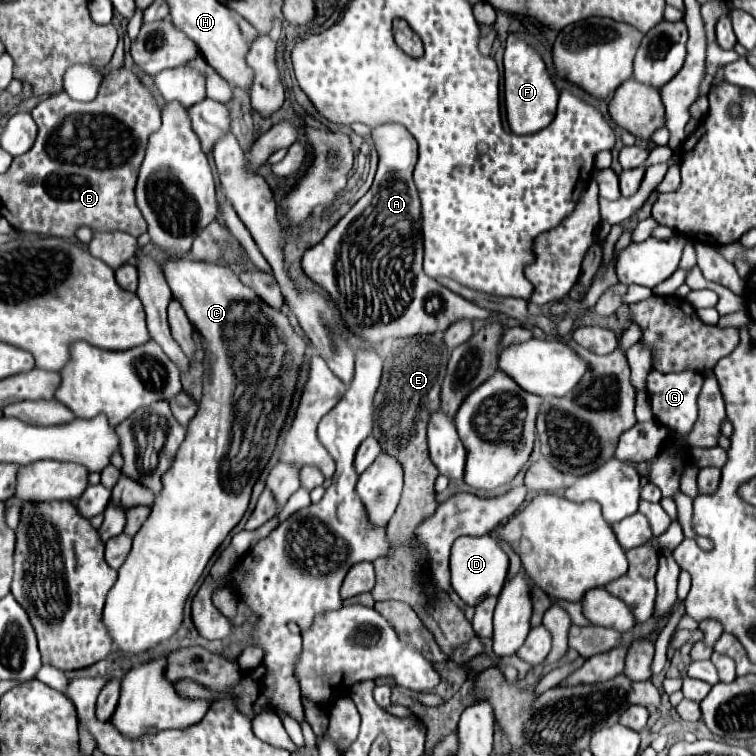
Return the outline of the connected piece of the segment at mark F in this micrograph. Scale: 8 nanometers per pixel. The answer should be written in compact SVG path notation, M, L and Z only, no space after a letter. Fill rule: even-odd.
M509 34L503 56L504 100L507 124L517 135L534 134L549 125L557 110L559 92L548 74L541 56L521 37Z

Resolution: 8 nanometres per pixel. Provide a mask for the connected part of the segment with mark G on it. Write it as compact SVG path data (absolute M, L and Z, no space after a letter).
M649 372L647 376L647 394L651 402L651 410L657 422L667 426L669 430L675 430L677 434L687 434L695 420L697 420L697 396L703 386L703 374L699 372L671 372L671 374L659 374Z

